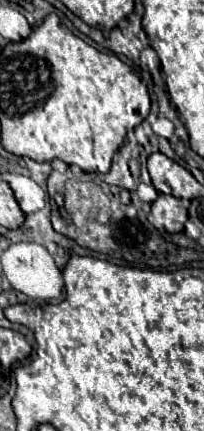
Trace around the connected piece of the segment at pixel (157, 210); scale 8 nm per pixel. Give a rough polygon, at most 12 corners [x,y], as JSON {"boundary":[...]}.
{"boundary":[[171,195],[151,205],[149,223],[165,233],[183,231],[187,209]]}

